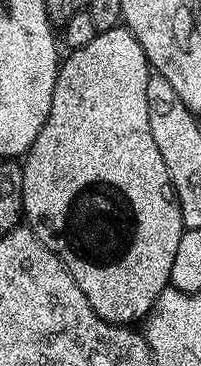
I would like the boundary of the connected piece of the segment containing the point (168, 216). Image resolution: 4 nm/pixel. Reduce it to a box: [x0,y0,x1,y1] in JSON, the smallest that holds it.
[21,25,184,325]

